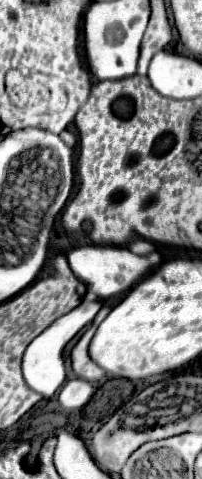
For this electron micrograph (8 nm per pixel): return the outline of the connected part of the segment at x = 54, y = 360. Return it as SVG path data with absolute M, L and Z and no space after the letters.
M84 299L76 309L72 309L70 313L66 313L64 317L58 317L46 331L42 331L24 351L24 359L22 359L22 373L24 379L28 383L30 389L34 389L36 393L44 395L46 399L50 399L66 381L66 367L64 367L64 349L66 345L86 327L94 321L94 317L98 315L102 303L100 301L88 301Z

